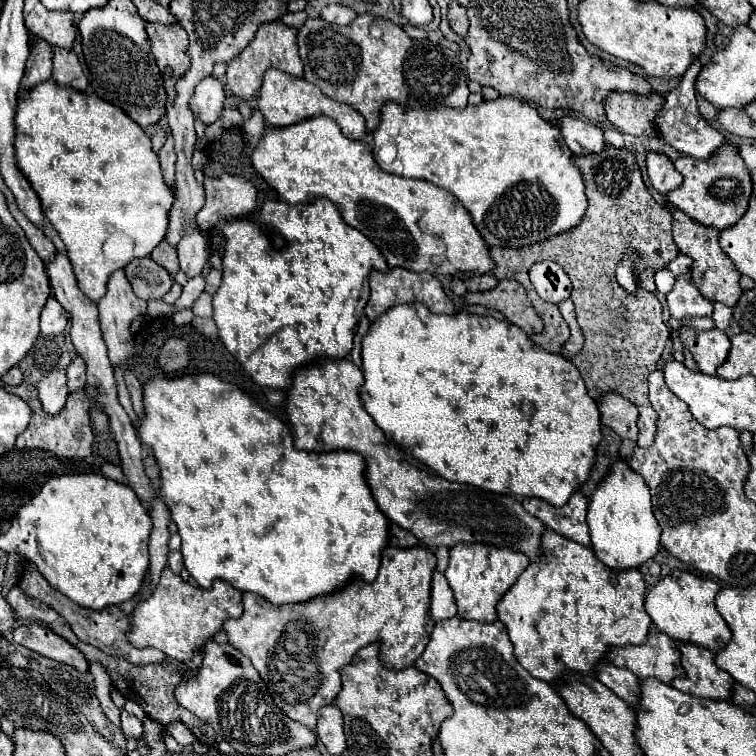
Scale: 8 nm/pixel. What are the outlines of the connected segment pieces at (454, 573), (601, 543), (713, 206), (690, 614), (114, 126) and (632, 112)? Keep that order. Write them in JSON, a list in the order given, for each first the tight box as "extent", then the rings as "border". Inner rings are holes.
[{"extent":[445,544,529,622],"border":[[[457,544],[451,548],[449,568],[445,570],[445,578],[453,588],[457,610],[461,618],[477,620],[477,622],[493,622],[497,620],[495,604],[499,598],[517,582],[519,574],[529,566],[529,558],[511,548],[499,548],[493,544]]]},{"extent":[587,458,661,570],"border":[[[623,458],[613,460],[607,476],[597,484],[589,502],[587,524],[595,556],[611,570],[639,568],[661,548],[661,528],[651,510],[649,486],[645,478],[635,474]]]},{"extent":[667,144,751,230],"border":[[[723,144],[715,152],[715,156],[707,160],[681,156],[675,160],[675,168],[683,174],[683,184],[673,192],[667,192],[667,200],[683,210],[689,218],[705,226],[723,230],[735,224],[745,214],[747,200],[751,196],[751,178],[739,156],[739,150],[735,150],[733,144]]]},{"extent":[645,570,731,652],"border":[[[673,570],[647,592],[645,610],[649,612],[653,624],[673,640],[693,642],[709,648],[711,652],[719,652],[731,640],[731,632],[715,606],[715,596],[719,590],[721,586],[715,580],[695,576],[687,570]]]},{"extent":[15,80,173,302],"border":[[[45,80],[43,84],[37,84],[35,88],[27,90],[19,90],[19,100],[17,100],[17,114],[15,114],[15,162],[17,168],[21,170],[21,174],[29,180],[31,188],[35,190],[35,194],[41,200],[41,210],[43,214],[49,218],[49,222],[53,224],[53,228],[59,232],[65,248],[67,248],[67,258],[73,264],[73,272],[77,276],[79,288],[81,292],[97,302],[107,290],[107,280],[109,276],[119,270],[125,268],[131,260],[141,258],[141,256],[149,256],[151,250],[155,248],[155,244],[159,244],[159,240],[165,238],[167,232],[167,212],[173,204],[173,192],[169,190],[169,186],[163,182],[163,174],[159,168],[159,158],[157,154],[151,150],[151,140],[149,136],[143,132],[143,128],[139,128],[127,114],[121,112],[121,108],[115,108],[113,104],[107,104],[105,100],[101,100],[95,94],[87,94],[75,88],[63,88],[59,84],[55,84],[55,80]]]},{"extent":[605,92,663,136],"border":[[[611,92],[605,102],[607,120],[625,134],[633,136],[655,136],[653,118],[663,104],[663,96],[651,94],[631,94],[631,92]]]}]

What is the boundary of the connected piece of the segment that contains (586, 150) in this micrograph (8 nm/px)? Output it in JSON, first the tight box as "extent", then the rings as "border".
{"extent":[559,116,605,156],"border":[[[563,116],[559,120],[559,132],[563,142],[569,146],[569,150],[577,156],[587,156],[603,150],[605,140],[603,140],[601,128],[597,128],[591,122]]]}

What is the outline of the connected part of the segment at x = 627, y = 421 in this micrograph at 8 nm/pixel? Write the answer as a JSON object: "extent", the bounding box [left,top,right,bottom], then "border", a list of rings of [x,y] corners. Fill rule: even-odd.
{"extent":[597,392,637,440],"border":[[[603,392],[597,400],[597,408],[601,414],[601,424],[617,432],[621,438],[637,440],[637,408],[623,396],[615,392]]]}

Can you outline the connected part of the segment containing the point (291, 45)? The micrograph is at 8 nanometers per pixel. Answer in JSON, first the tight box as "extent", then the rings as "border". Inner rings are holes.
{"extent":[225,22,303,100],"border":[[[263,22],[259,26],[255,38],[251,40],[251,44],[227,64],[225,80],[227,80],[229,90],[243,100],[251,100],[253,96],[257,96],[257,90],[261,86],[261,76],[267,68],[279,68],[287,74],[303,76],[303,64],[297,54],[297,38],[295,36],[297,36],[297,30],[291,26],[285,26],[283,22]]]}

